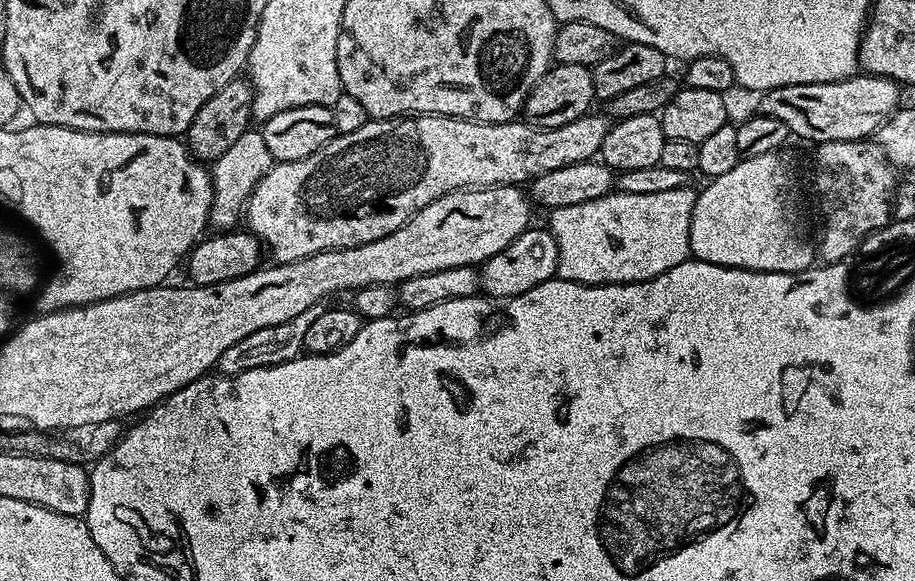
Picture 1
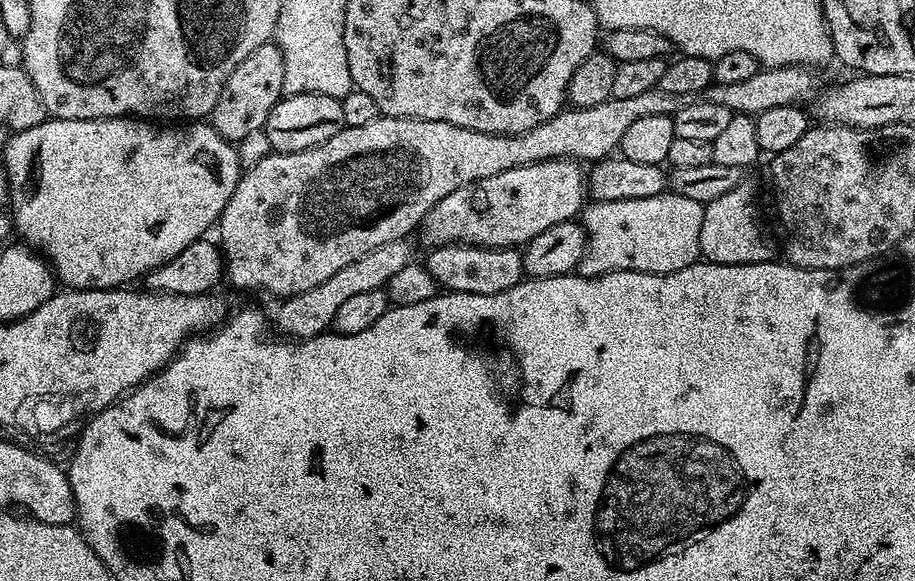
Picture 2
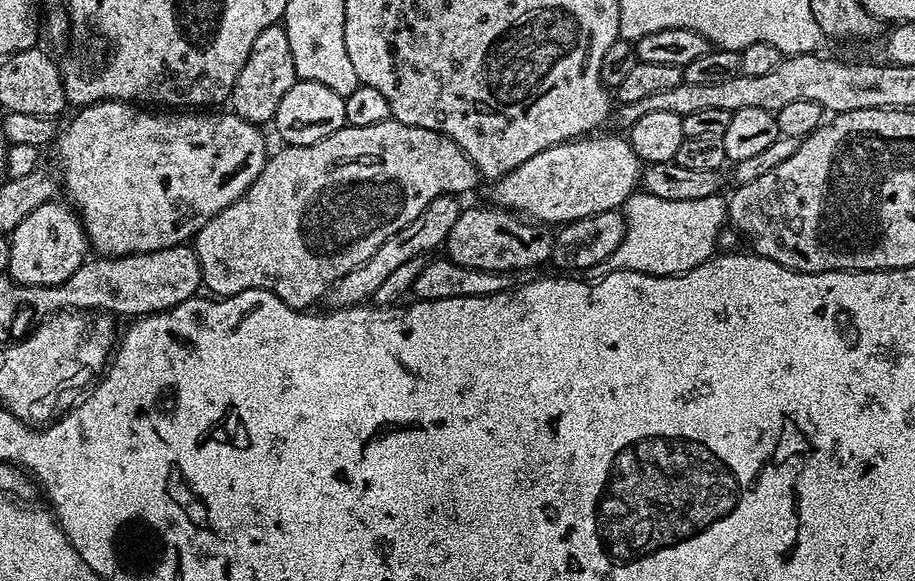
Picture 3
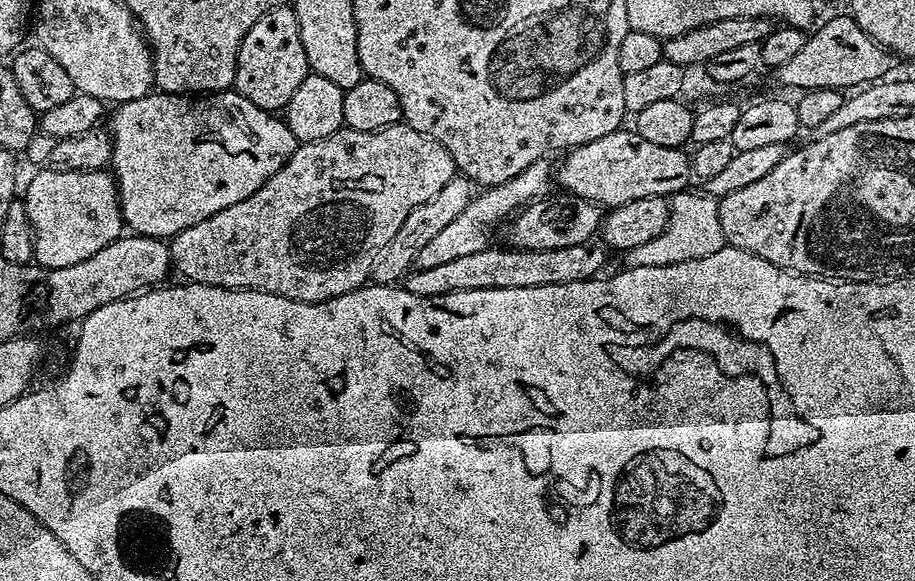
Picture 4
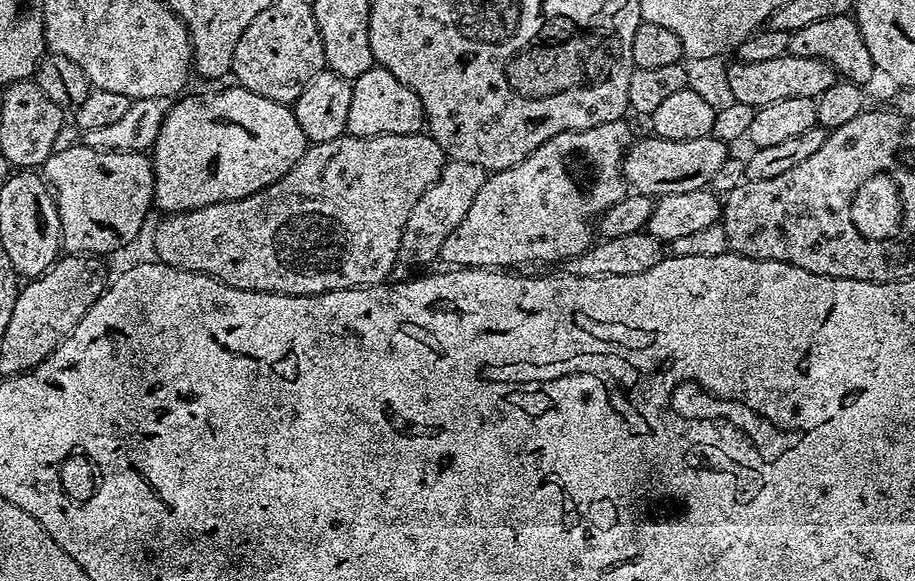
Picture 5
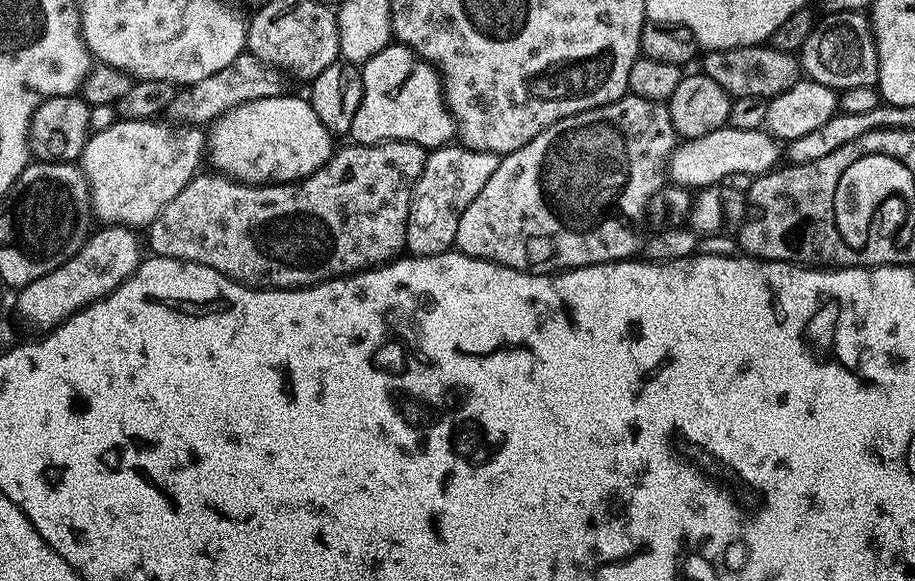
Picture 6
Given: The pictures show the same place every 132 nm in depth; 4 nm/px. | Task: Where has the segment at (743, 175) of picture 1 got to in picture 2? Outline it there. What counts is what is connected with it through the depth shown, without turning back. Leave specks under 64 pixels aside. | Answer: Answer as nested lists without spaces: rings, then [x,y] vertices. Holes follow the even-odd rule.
[[[742,182],[728,194],[722,194],[722,198],[714,198],[714,202],[704,205],[700,254],[713,264],[766,264],[773,259],[772,244],[764,237],[760,225],[756,196],[747,183]]]

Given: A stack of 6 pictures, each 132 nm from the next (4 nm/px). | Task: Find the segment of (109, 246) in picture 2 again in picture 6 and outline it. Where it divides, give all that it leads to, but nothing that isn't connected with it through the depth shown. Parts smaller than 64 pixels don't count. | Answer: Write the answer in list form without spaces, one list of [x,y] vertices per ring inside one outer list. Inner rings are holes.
[[[287,94],[235,104],[211,121],[209,128],[212,129],[206,132],[207,162],[209,160],[216,167],[213,169],[219,175],[241,184],[263,186],[269,181],[299,182],[305,176],[317,172],[334,151],[334,137],[326,130],[326,126],[322,126],[322,122],[318,122],[318,114],[314,114],[311,103],[307,99],[299,100]]]

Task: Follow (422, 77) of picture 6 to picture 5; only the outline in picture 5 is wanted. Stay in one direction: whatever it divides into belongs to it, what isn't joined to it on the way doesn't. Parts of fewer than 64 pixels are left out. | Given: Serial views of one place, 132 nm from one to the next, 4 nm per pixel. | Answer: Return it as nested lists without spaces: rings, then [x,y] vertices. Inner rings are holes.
[[[374,66],[366,70],[357,80],[352,81],[350,98],[350,118],[347,135],[350,136],[389,136],[390,134],[410,134],[420,132],[425,127],[424,111],[412,90],[390,70]]]

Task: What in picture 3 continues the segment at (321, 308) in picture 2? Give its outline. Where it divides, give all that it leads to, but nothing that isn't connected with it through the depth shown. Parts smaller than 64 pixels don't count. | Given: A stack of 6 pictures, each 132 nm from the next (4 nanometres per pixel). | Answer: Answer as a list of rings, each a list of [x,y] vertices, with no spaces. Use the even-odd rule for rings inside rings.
[[[439,196],[434,198],[434,202],[430,202],[430,206],[426,210],[422,210],[422,214],[418,214],[418,218],[414,218],[414,222],[410,222],[410,226],[402,226],[402,230],[398,230],[398,234],[390,234],[390,238],[386,238],[386,242],[382,242],[382,246],[378,246],[378,250],[370,258],[366,258],[366,262],[362,262],[362,266],[354,266],[354,270],[350,270],[350,274],[342,274],[342,278],[338,278],[334,282],[334,286],[327,294],[326,300],[332,308],[354,308],[363,305],[365,302],[371,301],[372,295],[378,290],[378,286],[382,286],[382,282],[386,282],[386,277],[392,273],[397,266],[402,266],[405,262],[410,262],[419,256],[427,257],[428,252],[432,252],[435,248],[439,249],[443,245],[444,239],[450,234],[450,226],[454,226],[454,222],[458,222],[462,211],[462,204],[459,204],[456,196]]]

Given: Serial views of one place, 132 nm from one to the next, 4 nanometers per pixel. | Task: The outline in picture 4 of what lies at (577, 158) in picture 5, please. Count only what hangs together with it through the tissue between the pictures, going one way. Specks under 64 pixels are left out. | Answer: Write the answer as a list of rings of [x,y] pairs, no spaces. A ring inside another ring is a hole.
[[[547,159],[534,162],[522,170],[510,182],[502,182],[493,188],[484,188],[480,193],[473,195],[472,201],[450,222],[450,226],[445,226],[422,250],[418,250],[418,258],[415,267],[422,270],[430,270],[430,266],[442,266],[446,262],[454,262],[457,258],[463,258],[466,254],[475,254],[478,250],[489,247],[494,228],[499,229],[513,214],[520,211],[525,204],[531,204],[533,200],[538,200],[549,195],[548,187],[554,184],[554,168],[548,165]]]

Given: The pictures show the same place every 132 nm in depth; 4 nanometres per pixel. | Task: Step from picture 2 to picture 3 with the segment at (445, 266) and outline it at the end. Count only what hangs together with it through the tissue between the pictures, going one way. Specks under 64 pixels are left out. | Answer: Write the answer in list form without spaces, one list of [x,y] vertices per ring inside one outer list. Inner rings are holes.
[[[491,206],[492,208],[468,208],[461,211],[458,222],[450,226],[450,234],[444,239],[442,248],[447,259],[453,260],[458,266],[468,266],[470,270],[486,270],[487,272],[507,272],[517,274],[527,268],[536,268],[539,264],[548,264],[552,259],[552,237],[543,223],[533,223],[531,219],[523,215],[509,212],[506,208]]]

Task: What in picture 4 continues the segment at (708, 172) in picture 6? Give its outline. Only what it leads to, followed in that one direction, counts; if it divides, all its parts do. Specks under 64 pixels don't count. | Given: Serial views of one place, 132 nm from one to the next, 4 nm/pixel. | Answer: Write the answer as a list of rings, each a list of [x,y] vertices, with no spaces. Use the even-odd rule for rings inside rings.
[[[621,130],[606,134],[606,138],[594,138],[594,142],[571,149],[565,156],[568,157],[561,162],[560,168],[558,164],[554,172],[555,179],[565,188],[565,193],[583,200],[593,200],[608,210],[651,196],[671,198],[674,193],[685,191],[689,187],[688,180],[693,179],[692,161],[684,148],[654,146],[654,142],[646,142],[646,138],[642,138],[635,130]]]

